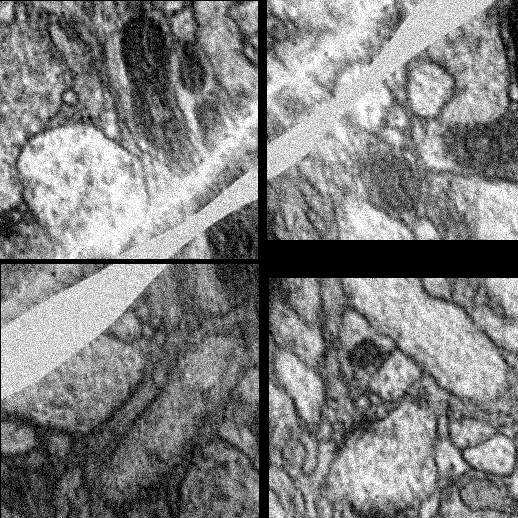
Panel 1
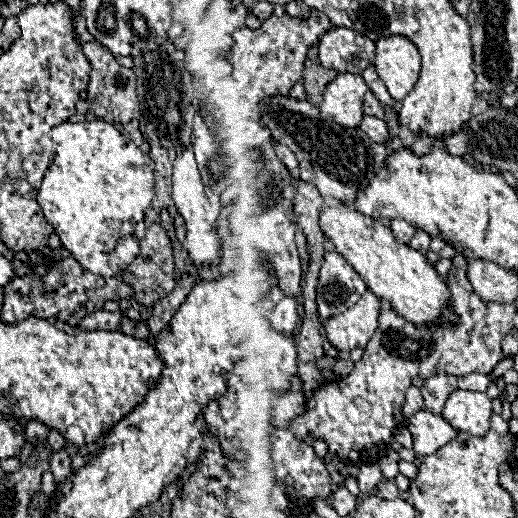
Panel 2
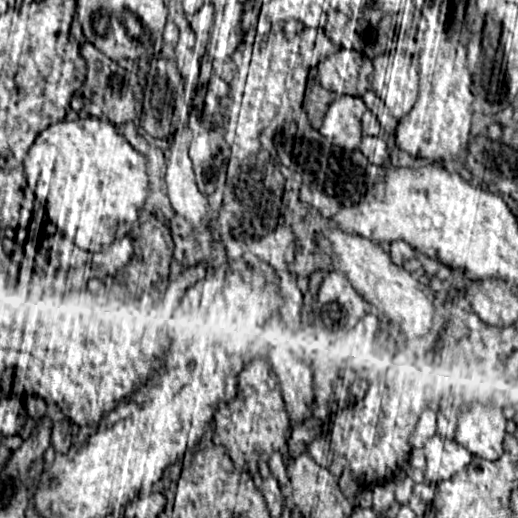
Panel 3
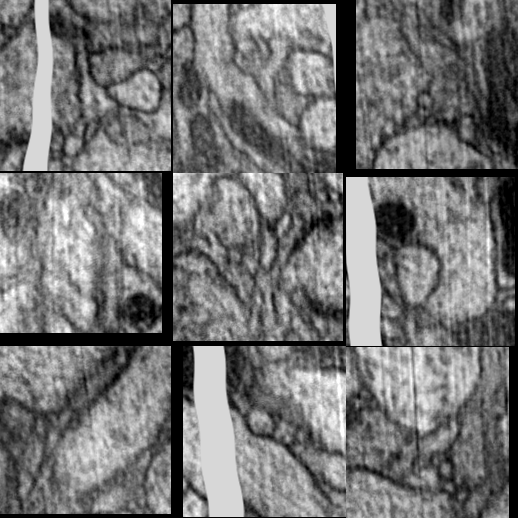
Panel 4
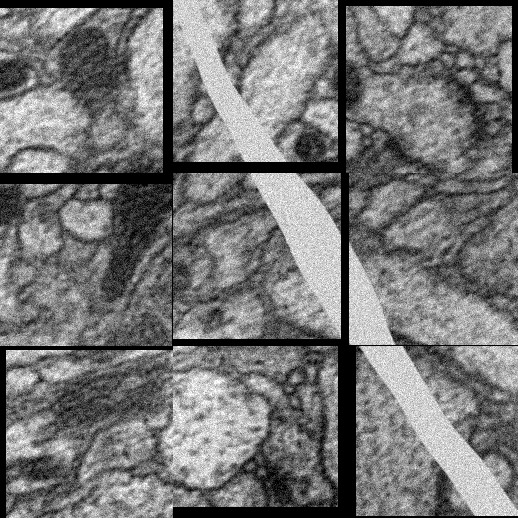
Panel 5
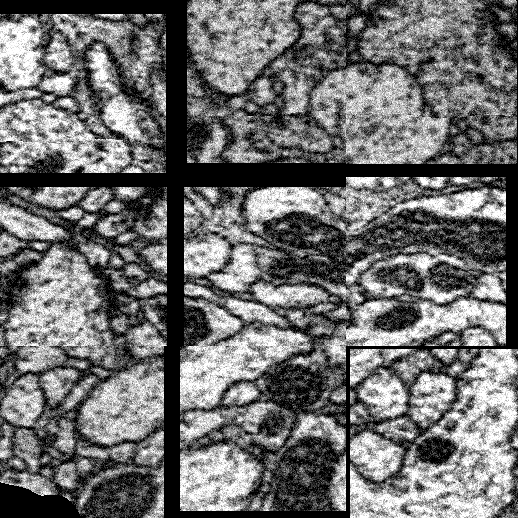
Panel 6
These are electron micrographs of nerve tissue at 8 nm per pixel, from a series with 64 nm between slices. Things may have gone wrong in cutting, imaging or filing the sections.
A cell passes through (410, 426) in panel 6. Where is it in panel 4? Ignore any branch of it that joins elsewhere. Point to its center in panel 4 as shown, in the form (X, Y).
(387, 269)

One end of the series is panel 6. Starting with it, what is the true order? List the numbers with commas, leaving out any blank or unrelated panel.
6, 1, 4, 5, 2, 3

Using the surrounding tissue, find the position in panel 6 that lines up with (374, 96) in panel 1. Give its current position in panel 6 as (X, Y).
(383, 402)

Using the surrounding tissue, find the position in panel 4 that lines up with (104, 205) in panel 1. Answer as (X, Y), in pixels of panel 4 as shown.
(440, 385)

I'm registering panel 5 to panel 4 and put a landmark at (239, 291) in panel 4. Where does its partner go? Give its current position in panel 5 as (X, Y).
(493, 206)

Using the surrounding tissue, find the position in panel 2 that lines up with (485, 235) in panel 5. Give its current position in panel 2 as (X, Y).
(228, 455)

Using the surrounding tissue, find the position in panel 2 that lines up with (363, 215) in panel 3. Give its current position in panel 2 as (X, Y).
(365, 193)

